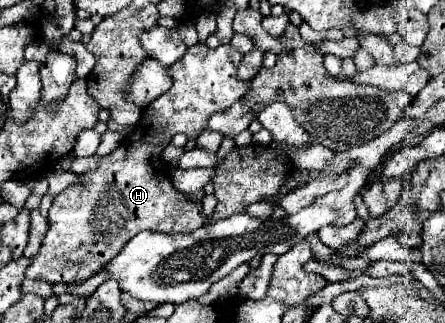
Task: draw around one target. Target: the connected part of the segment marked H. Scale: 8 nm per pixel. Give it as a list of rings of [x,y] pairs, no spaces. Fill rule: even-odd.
[[[198,43],[190,47],[180,61],[168,67],[174,81],[172,89],[142,111],[140,123],[132,129],[134,135],[124,137],[120,147],[100,157],[98,167],[84,173],[86,183],[74,183],[54,197],[48,215],[50,229],[40,253],[32,259],[32,279],[80,283],[112,261],[138,231],[190,233],[206,223],[202,205],[190,201],[190,195],[184,195],[172,185],[160,155],[176,133],[198,137],[214,113],[232,107],[232,103],[248,93],[250,83],[240,83],[240,79],[236,79],[240,59],[242,53],[232,45],[208,49]]]

